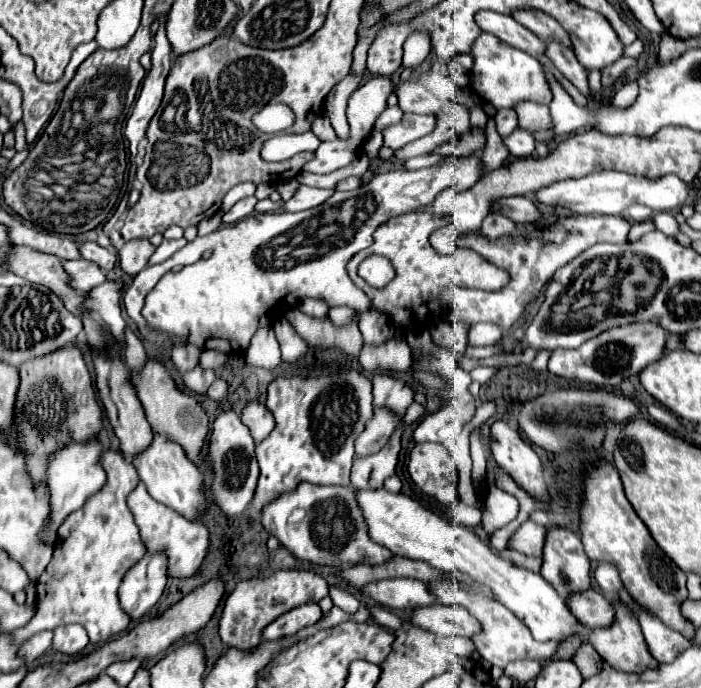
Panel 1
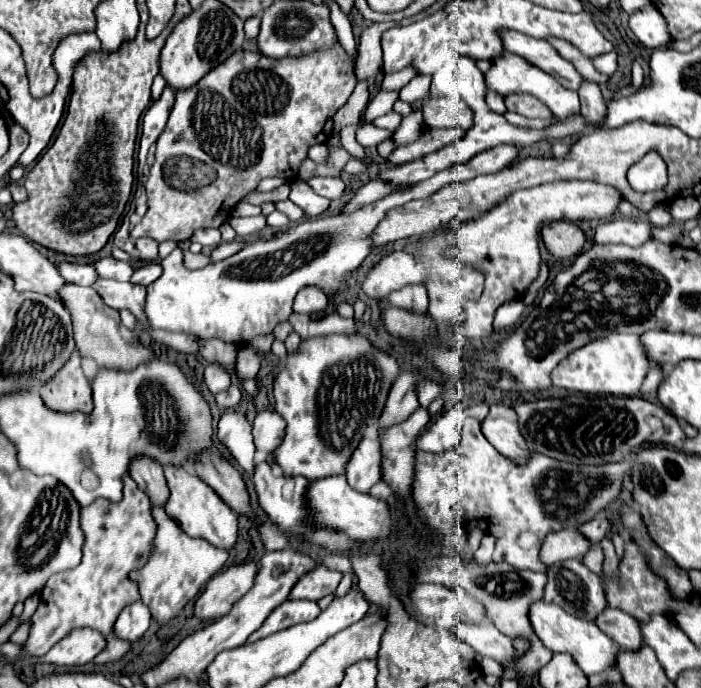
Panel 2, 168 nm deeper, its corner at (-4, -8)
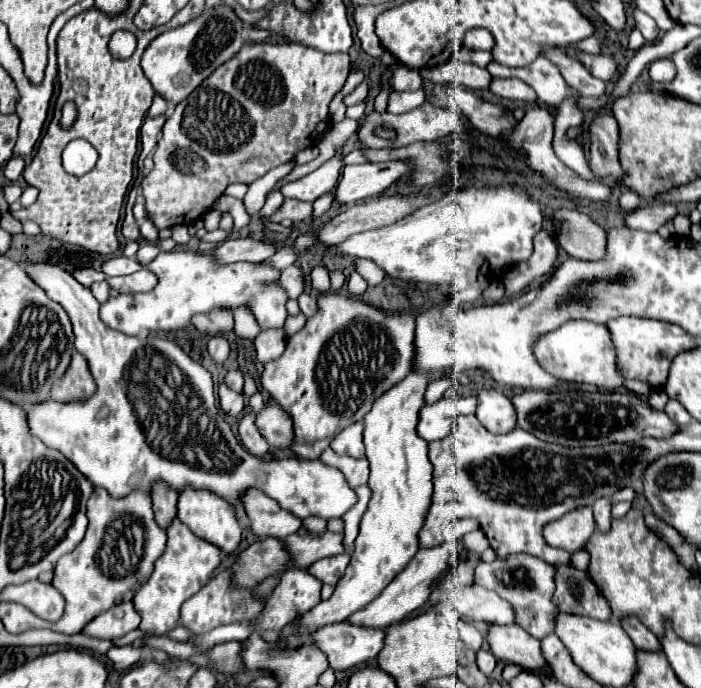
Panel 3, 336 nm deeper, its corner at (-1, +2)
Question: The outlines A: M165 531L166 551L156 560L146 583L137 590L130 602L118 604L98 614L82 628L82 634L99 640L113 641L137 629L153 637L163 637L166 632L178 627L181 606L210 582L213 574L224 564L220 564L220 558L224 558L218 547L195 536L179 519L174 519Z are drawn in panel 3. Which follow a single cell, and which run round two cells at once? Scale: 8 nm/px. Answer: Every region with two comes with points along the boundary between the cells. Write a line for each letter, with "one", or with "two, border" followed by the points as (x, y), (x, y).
A: two, border (131, 600), (133, 608), (140, 618), (139, 628)

